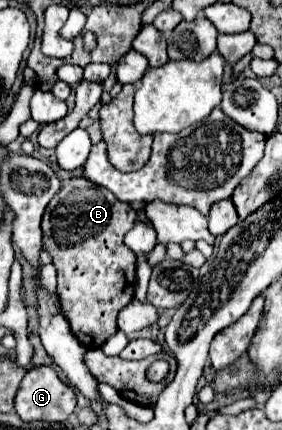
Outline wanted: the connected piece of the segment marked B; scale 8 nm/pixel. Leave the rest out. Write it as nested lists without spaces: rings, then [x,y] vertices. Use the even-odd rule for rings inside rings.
[[[80,175],[64,181],[62,189],[52,197],[42,217],[44,249],[50,253],[58,271],[58,295],[62,313],[70,321],[72,333],[78,337],[78,341],[82,341],[82,345],[88,345],[88,349],[104,345],[104,341],[118,331],[116,315],[134,299],[136,255],[124,245],[124,235],[134,227],[136,217],[138,215],[130,205],[118,201],[108,189],[90,185],[90,181]]]

